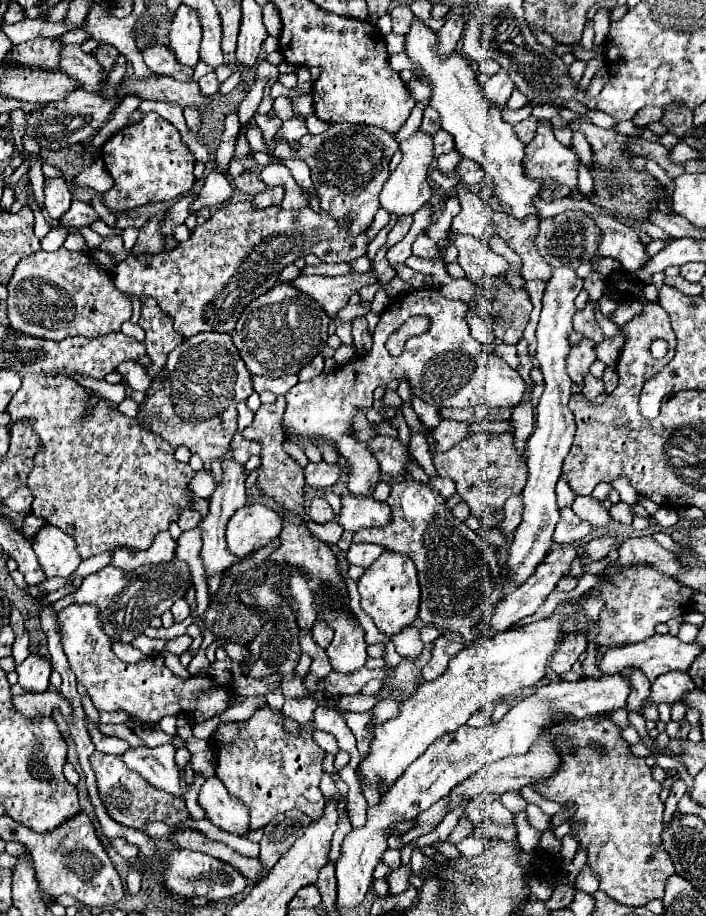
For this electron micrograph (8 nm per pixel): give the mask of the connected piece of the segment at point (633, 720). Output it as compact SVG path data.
M628 711L628 719L630 723L637 729L639 735L641 736L641 739L644 742L650 746L656 742L656 739L651 738L646 732L646 720L643 718L643 716L639 716L635 712Z

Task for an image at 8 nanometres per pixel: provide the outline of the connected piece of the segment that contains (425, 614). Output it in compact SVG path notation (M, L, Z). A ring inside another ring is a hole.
M418 480L396 482L392 484L386 502L390 504L392 520L384 528L364 528L354 532L354 542L374 542L408 554L418 568L422 590L420 620L424 624L436 624L436 628L458 632L464 640L474 644L478 640L476 626L480 618L492 614L502 598L502 568L496 550L492 548L490 554L490 546L464 522L454 518L446 500L428 484Z

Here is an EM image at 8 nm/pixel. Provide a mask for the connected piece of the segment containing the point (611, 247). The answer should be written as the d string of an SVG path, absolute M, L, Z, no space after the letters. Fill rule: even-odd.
M592 214L592 218L602 228L602 242L598 250L600 256L616 258L626 272L638 272L644 268L644 264L648 264L650 254L634 228L618 222L612 216Z

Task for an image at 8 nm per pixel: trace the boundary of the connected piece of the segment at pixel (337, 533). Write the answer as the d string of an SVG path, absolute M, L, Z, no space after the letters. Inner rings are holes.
M306 520L306 528L318 538L318 540L324 540L324 542L338 542L340 536L342 536L342 528L332 520L332 522L326 522L326 524L316 524L312 520Z

